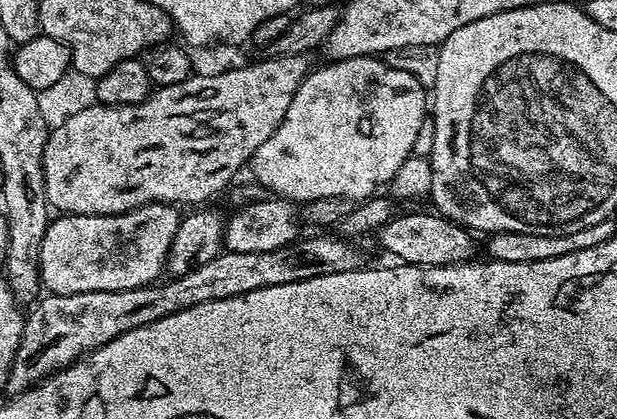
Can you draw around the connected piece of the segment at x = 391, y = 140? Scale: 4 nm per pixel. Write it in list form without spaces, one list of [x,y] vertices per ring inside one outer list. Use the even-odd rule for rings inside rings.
[[[361,55],[355,59],[340,59],[327,62],[327,67],[311,70],[306,78],[302,80],[300,89],[296,89],[296,97],[292,97],[292,105],[288,105],[288,113],[284,113],[284,121],[280,121],[280,129],[256,149],[252,160],[254,175],[267,187],[267,192],[275,196],[291,201],[305,201],[308,199],[319,199],[320,197],[340,197],[351,201],[369,199],[379,189],[385,188],[393,179],[396,169],[404,165],[404,161],[412,154],[416,145],[416,133],[420,133],[420,121],[428,117],[428,91],[422,87],[420,81],[411,73],[400,69],[390,68],[381,58]]]

